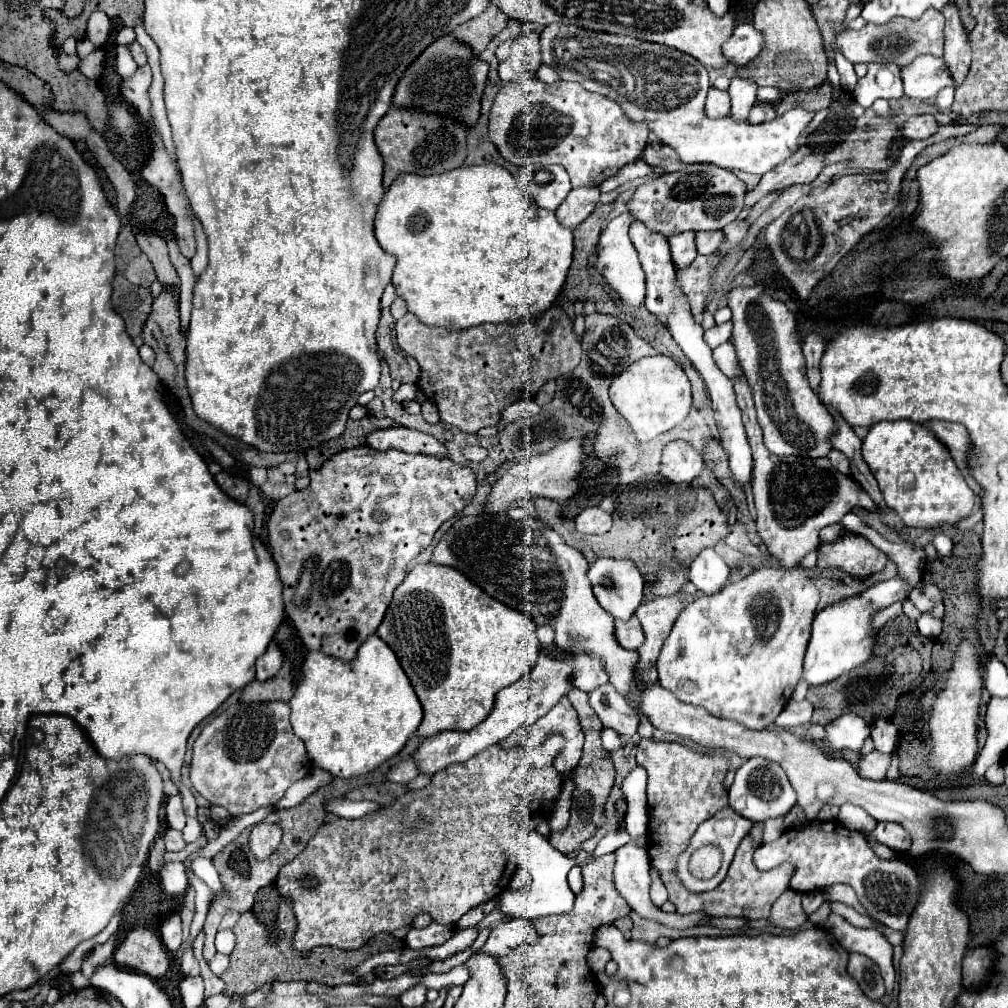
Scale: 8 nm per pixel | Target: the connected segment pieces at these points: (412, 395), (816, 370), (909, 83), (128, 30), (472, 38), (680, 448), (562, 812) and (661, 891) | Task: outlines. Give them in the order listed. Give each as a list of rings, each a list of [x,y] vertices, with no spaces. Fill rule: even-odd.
[[[400,385],[400,389],[392,395],[392,399],[396,401],[396,403],[402,403],[402,401],[410,401],[410,399],[416,399],[416,393],[418,393],[418,389],[414,387],[414,385]]]
[[[810,333],[806,337],[802,349],[804,349],[804,357],[806,357],[810,387],[814,387],[814,391],[818,395],[818,387],[820,387],[820,359],[822,359],[822,353],[824,353],[824,341],[822,341],[820,333]]]
[[[916,57],[910,65],[902,67],[900,71],[904,81],[904,93],[920,101],[932,101],[942,87],[954,85],[954,79],[950,77],[940,57]]]
[[[124,26],[118,30],[115,36],[115,43],[117,45],[127,45],[135,40],[134,29],[131,27]]]
[[[490,3],[482,15],[456,27],[452,37],[456,41],[462,41],[464,45],[468,45],[478,55],[482,49],[486,49],[486,45],[492,41],[492,37],[506,27],[506,21],[508,21],[508,17],[502,15],[494,3]]]
[[[674,441],[666,445],[664,455],[662,455],[660,473],[670,483],[676,483],[676,485],[688,483],[690,485],[700,475],[702,469],[704,469],[702,455],[694,451],[688,443]]]
[[[566,795],[562,799],[558,799],[558,803],[554,807],[554,813],[548,821],[550,829],[564,829],[566,827],[566,823],[568,823],[568,803],[570,801],[566,801]]]
[[[650,871],[652,873],[652,887],[650,887],[650,899],[652,899],[652,903],[656,905],[656,907],[662,907],[664,903],[666,903],[666,899],[668,899],[668,893],[666,893],[666,887],[664,887],[664,883],[660,881],[660,875],[658,875],[658,871]]]

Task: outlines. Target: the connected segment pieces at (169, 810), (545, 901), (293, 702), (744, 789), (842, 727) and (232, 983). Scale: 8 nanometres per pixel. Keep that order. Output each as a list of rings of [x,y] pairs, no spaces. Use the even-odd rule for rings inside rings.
[[[180,795],[168,797],[168,801],[166,801],[166,819],[168,819],[168,825],[172,829],[178,829],[178,831],[184,829],[186,815],[184,815],[184,807],[182,807],[182,797]]]
[[[530,833],[526,839],[526,861],[522,865],[530,871],[532,883],[526,887],[520,887],[520,889],[506,889],[498,897],[498,909],[502,915],[506,915],[510,919],[514,919],[514,917],[532,919],[532,917],[542,917],[542,915],[552,915],[552,913],[572,909],[574,893],[570,891],[568,881],[566,881],[566,875],[574,865],[572,857],[554,849],[548,843],[548,839],[544,839],[540,833]]]
[[[376,633],[360,645],[354,661],[338,661],[326,653],[308,651],[300,669],[294,697],[290,699],[290,707],[292,729],[304,741],[314,765],[326,769],[334,777],[344,779],[364,775],[382,765],[386,759],[394,757],[422,721],[420,701],[398,663],[396,653]]]
[[[752,757],[748,759],[734,777],[734,783],[730,787],[730,807],[750,819],[750,821],[766,821],[770,817],[784,817],[794,805],[796,805],[796,793],[790,787],[790,781],[778,763],[768,761],[764,757]]]
[[[842,715],[840,719],[826,725],[826,743],[834,751],[860,751],[866,737],[870,737],[870,725],[858,715]]]
[[[288,901],[280,903],[274,929],[268,931],[264,923],[260,923],[252,913],[240,915],[238,923],[234,925],[236,935],[236,947],[230,953],[230,965],[220,975],[222,981],[226,981],[226,995],[232,993],[252,993],[266,983],[274,981],[318,981],[326,985],[344,985],[358,981],[358,975],[352,973],[354,967],[358,967],[362,961],[366,961],[370,955],[374,955],[374,943],[376,953],[388,951],[388,949],[402,949],[402,941],[392,937],[390,933],[378,933],[376,939],[370,939],[356,951],[342,951],[336,947],[316,947],[310,955],[302,955],[296,949],[292,949],[292,935],[294,935],[294,917],[292,907]]]

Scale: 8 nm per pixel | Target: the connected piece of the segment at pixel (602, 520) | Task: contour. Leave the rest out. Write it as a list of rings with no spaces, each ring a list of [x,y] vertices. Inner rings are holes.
[[[586,507],[580,515],[576,515],[574,525],[580,533],[602,535],[606,533],[606,511],[602,511],[600,507]]]

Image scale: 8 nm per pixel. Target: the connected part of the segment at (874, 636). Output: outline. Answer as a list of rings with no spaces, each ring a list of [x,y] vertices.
[[[894,577],[890,581],[880,581],[868,587],[860,595],[842,597],[840,601],[822,609],[814,617],[814,623],[812,623],[812,637],[808,643],[806,657],[804,657],[802,677],[810,685],[822,685],[866,663],[874,647],[878,645],[878,631],[872,627],[872,619],[876,613],[892,605],[900,595],[902,595],[902,579]]]

